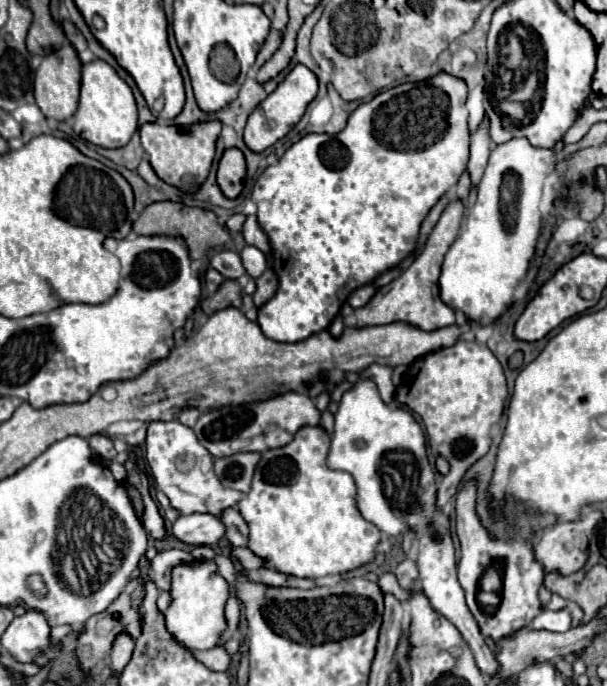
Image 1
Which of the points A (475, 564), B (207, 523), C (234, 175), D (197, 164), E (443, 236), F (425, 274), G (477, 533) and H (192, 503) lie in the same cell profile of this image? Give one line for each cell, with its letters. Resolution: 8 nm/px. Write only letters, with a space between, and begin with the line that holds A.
A G
B
C
D
E F
H

